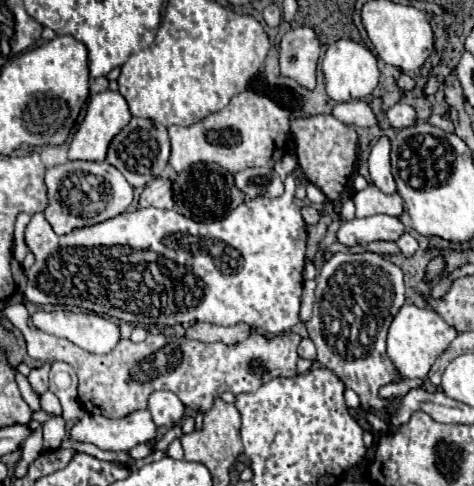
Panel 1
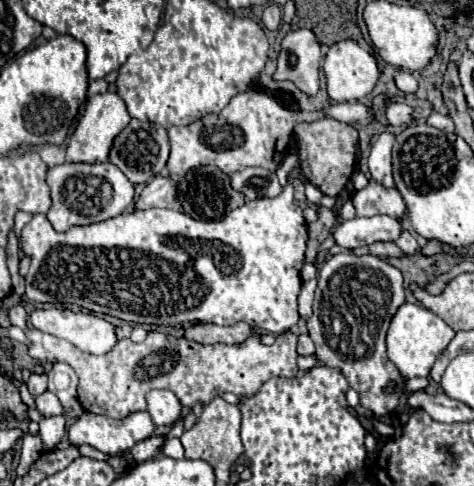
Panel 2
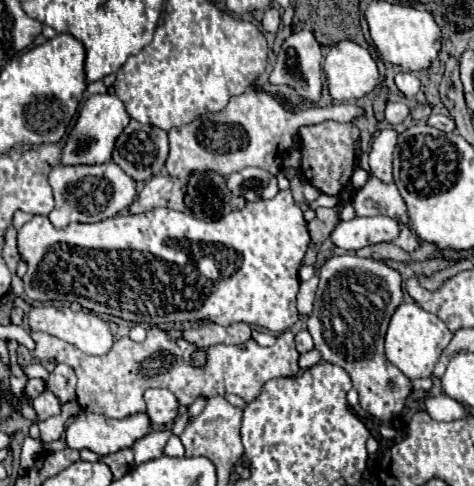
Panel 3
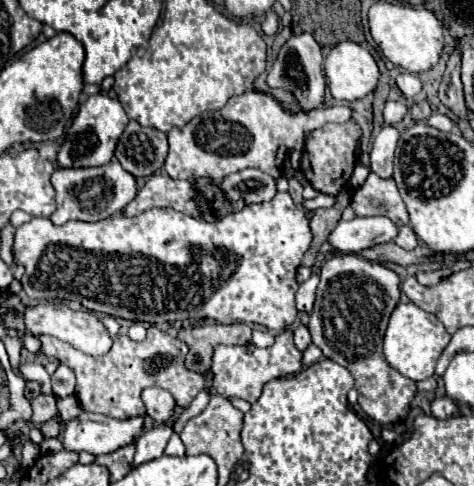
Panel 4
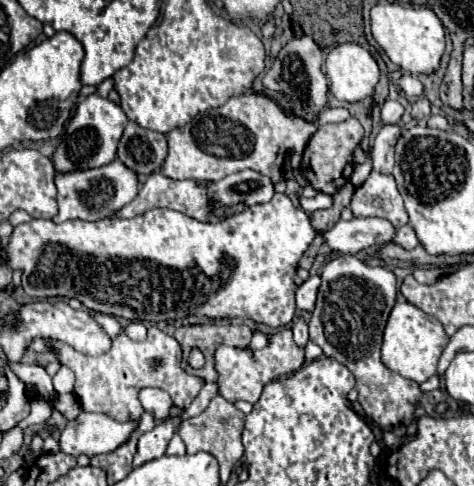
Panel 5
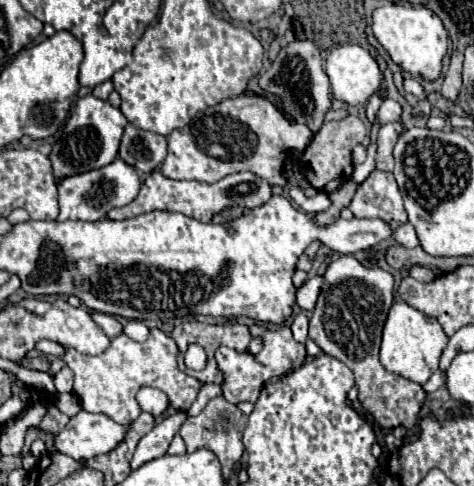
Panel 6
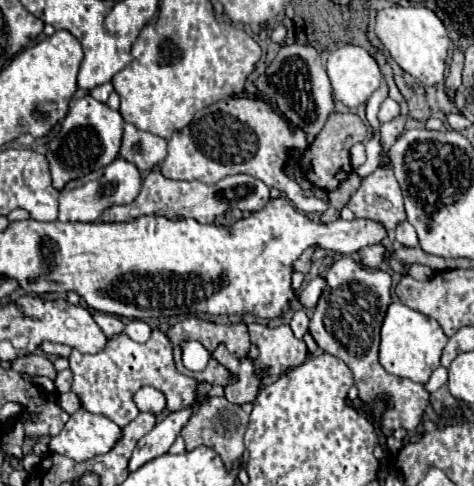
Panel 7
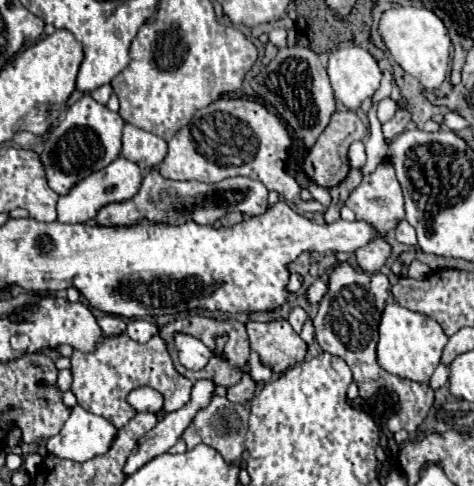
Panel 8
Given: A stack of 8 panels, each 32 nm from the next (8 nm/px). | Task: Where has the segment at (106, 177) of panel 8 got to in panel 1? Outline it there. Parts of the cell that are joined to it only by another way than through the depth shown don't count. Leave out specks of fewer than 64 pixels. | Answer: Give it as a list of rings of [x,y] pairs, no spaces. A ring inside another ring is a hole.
[[[66,162],[54,168],[46,170],[46,186],[48,186],[48,208],[44,212],[46,220],[52,224],[56,234],[68,234],[72,228],[84,228],[98,224],[102,220],[114,218],[122,214],[130,204],[134,196],[134,188],[128,184],[128,180],[122,176],[120,170],[116,170],[108,162]],[[102,188],[110,194],[110,200],[102,200]]]

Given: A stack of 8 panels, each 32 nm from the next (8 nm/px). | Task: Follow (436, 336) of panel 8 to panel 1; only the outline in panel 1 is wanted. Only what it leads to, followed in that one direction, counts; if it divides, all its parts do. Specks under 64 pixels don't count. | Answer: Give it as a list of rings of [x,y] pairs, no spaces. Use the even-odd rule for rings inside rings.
[[[404,304],[388,330],[388,358],[404,378],[426,378],[434,360],[448,348],[454,338],[456,330],[448,326],[434,310]]]

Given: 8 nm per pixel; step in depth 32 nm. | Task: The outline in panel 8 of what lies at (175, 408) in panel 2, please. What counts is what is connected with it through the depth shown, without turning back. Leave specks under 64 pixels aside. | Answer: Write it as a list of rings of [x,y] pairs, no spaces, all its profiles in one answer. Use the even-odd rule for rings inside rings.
[[[142,386],[142,388],[134,388],[128,392],[126,402],[136,410],[136,412],[162,412],[162,404],[164,398],[160,396],[160,392],[156,392],[150,386]]]

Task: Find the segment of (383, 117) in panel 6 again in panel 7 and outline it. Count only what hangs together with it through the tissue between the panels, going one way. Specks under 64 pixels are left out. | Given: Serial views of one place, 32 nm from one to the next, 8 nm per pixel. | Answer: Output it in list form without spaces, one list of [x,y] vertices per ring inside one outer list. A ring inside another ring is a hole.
[[[386,98],[386,100],[380,104],[378,120],[384,124],[384,122],[390,122],[390,120],[394,120],[398,114],[400,114],[400,106],[398,106],[398,102],[394,102],[392,98]]]

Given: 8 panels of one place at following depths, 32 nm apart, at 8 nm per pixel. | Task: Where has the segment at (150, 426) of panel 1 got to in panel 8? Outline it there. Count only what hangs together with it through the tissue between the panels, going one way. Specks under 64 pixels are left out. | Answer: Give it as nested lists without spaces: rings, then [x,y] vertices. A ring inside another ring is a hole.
[[[76,406],[62,430],[46,440],[46,456],[86,462],[92,456],[104,454],[114,438],[116,428],[108,420]]]

